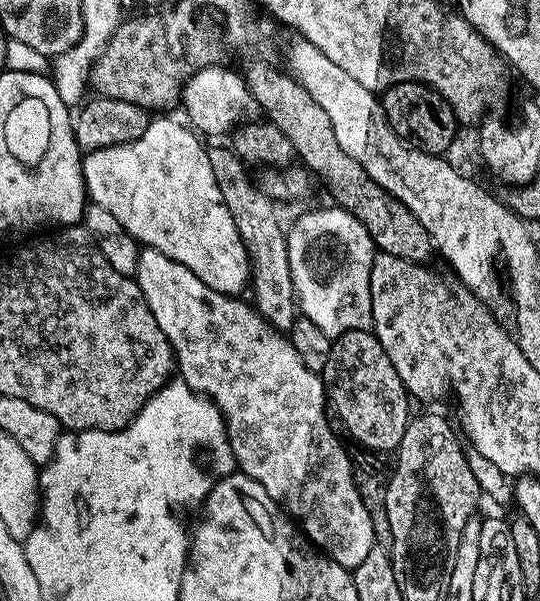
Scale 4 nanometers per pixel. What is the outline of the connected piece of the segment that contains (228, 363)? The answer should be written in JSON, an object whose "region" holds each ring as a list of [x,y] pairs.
{"region":[[[144,247],[139,252],[136,260],[134,278],[142,289],[150,313],[154,313],[154,321],[158,321],[158,329],[162,329],[162,333],[166,333],[166,337],[170,341],[179,378],[197,395],[202,395],[205,399],[211,399],[222,413],[224,424],[228,426],[228,440],[236,458],[237,468],[243,474],[249,475],[254,481],[258,481],[258,485],[262,485],[262,489],[266,489],[266,493],[270,493],[270,497],[274,502],[280,504],[289,516],[295,517],[302,528],[303,534],[307,535],[309,540],[323,554],[330,556],[334,561],[338,561],[338,565],[349,569],[362,565],[362,561],[369,555],[370,549],[377,546],[376,534],[374,533],[374,525],[370,521],[370,513],[366,513],[366,505],[362,505],[360,489],[356,486],[355,475],[352,474],[352,460],[349,452],[346,447],[344,451],[343,445],[336,440],[336,435],[332,432],[331,425],[328,424],[329,412],[326,410],[323,378],[317,372],[306,369],[306,365],[302,365],[298,353],[294,353],[292,342],[288,340],[287,334],[281,333],[277,328],[270,326],[251,302],[243,303],[243,298],[235,295],[223,295],[214,289],[210,289],[210,285],[206,285],[198,277],[194,277],[194,273],[190,273],[190,269],[186,269],[186,265],[166,257],[166,253],[158,253],[158,249],[153,247]]]}

